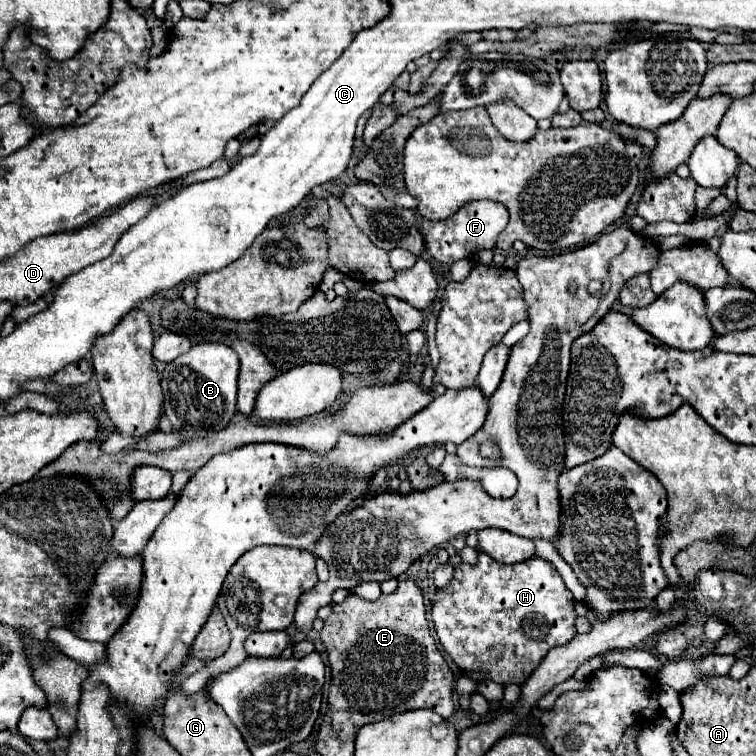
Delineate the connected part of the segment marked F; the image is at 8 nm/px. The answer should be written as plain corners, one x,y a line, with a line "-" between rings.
471,201
463,205
455,215
451,215
447,221
421,221
421,233
425,239
425,245
429,253
439,261
441,265
451,265
463,257
471,257
473,253
479,253
481,249
493,249
497,235
507,227
509,213
507,207
495,201

